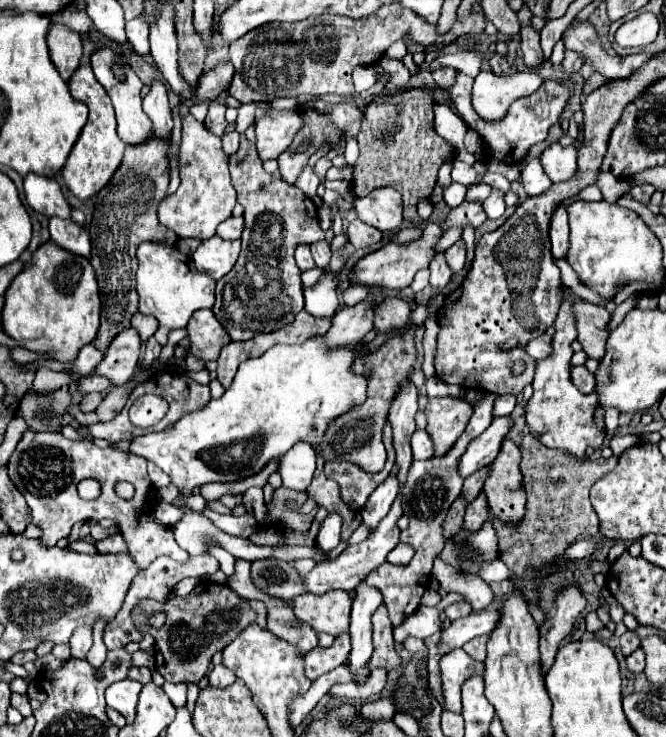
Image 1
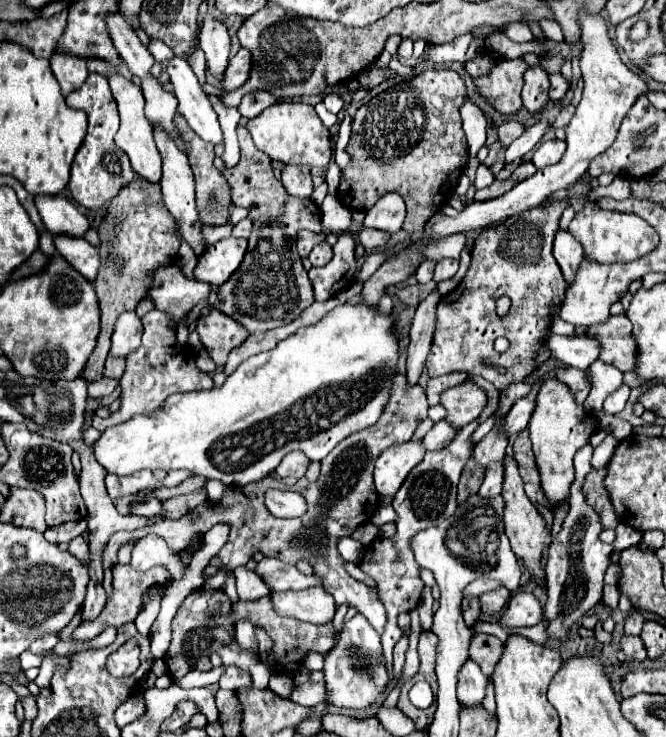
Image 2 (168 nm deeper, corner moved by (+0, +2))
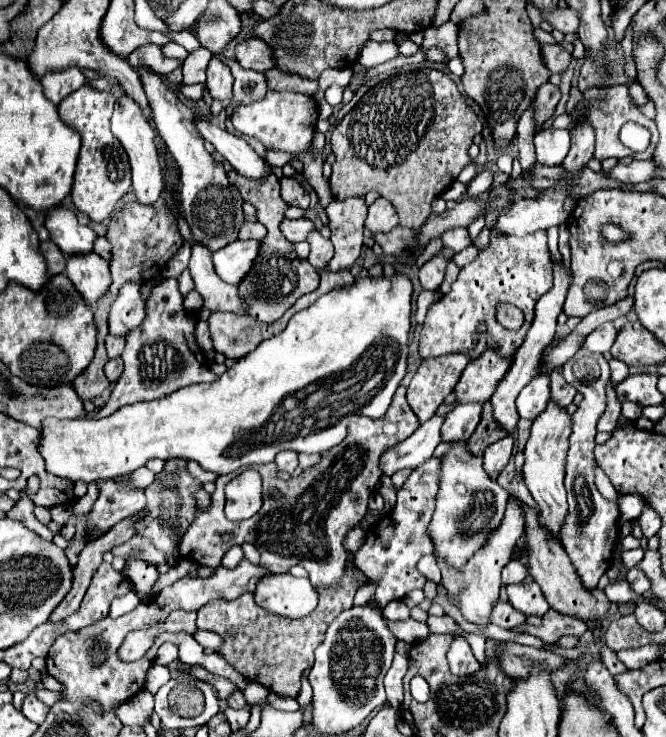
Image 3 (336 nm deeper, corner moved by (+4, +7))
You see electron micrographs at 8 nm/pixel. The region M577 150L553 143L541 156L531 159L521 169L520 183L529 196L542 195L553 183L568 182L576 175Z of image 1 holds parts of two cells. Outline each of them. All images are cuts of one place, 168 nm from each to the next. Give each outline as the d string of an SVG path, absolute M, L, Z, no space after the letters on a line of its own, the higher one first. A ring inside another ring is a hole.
M553 143L540 156L542 167L553 183L568 182L576 175L577 150L574 146L563 147Z
M540 156L526 162L525 167L521 169L521 173L519 181L529 196L542 195L553 185L542 167Z

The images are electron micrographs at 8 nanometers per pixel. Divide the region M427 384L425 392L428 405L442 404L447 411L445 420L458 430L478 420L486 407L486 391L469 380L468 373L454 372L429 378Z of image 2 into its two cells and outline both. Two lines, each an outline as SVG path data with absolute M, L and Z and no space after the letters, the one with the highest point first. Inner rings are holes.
M454 372L440 377L429 378L425 389L428 405L435 406L441 404L443 391L464 384L466 380L469 380L469 375L465 372Z
M472 380L451 387L441 394L441 404L447 411L445 420L460 430L462 426L478 420L487 400L486 391Z

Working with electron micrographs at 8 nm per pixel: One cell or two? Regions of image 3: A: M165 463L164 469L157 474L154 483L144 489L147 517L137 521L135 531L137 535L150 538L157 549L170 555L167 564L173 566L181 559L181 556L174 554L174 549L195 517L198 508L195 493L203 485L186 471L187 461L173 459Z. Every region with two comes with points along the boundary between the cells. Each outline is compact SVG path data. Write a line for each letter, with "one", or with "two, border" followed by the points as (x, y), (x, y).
A: one

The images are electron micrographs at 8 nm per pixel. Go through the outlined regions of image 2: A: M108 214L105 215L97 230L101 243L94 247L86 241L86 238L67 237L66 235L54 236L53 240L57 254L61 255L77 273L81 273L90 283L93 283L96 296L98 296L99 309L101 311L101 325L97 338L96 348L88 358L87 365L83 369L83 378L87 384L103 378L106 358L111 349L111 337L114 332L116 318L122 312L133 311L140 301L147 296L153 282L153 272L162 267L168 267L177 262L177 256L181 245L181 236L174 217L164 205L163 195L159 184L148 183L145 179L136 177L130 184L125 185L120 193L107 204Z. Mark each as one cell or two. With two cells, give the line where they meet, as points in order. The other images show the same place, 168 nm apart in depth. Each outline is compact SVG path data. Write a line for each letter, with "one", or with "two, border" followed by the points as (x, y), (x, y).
A: two, border (97, 247), (100, 264), (96, 270), (93, 282)

